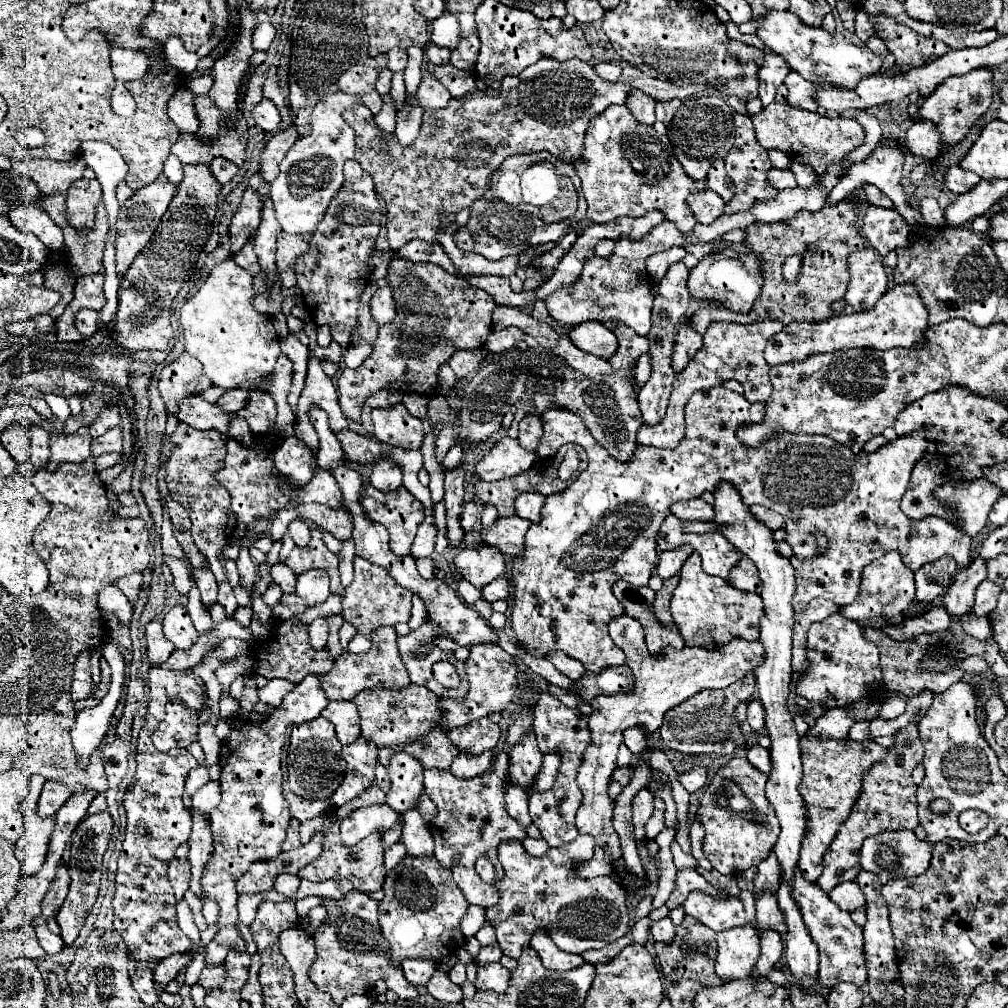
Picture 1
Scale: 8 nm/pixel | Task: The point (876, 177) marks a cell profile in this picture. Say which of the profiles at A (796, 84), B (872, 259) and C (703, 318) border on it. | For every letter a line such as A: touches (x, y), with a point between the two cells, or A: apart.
A: apart
B: apart
C: touches (838, 202)

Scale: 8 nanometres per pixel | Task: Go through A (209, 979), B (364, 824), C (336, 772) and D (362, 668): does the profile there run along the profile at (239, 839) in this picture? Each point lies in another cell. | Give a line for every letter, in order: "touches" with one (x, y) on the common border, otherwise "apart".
A: touches (212, 966)
B: apart
C: touches (305, 720)
D: touches (323, 689)

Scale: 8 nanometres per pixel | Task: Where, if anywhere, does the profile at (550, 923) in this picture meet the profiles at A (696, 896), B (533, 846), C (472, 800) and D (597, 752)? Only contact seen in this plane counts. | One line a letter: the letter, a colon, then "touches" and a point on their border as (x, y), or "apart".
A: apart
B: touches (530, 853)
C: touches (498, 858)
D: touches (590, 859)

